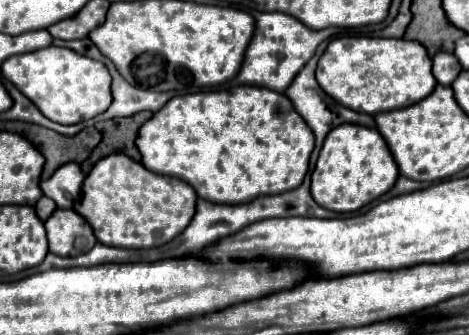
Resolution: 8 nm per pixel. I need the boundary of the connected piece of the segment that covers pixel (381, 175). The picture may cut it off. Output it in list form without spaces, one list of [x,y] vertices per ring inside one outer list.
[[[358,124],[336,126],[320,150],[312,172],[312,198],[332,212],[356,212],[372,200],[386,194],[398,178],[398,166],[388,150],[388,144],[376,128]]]

